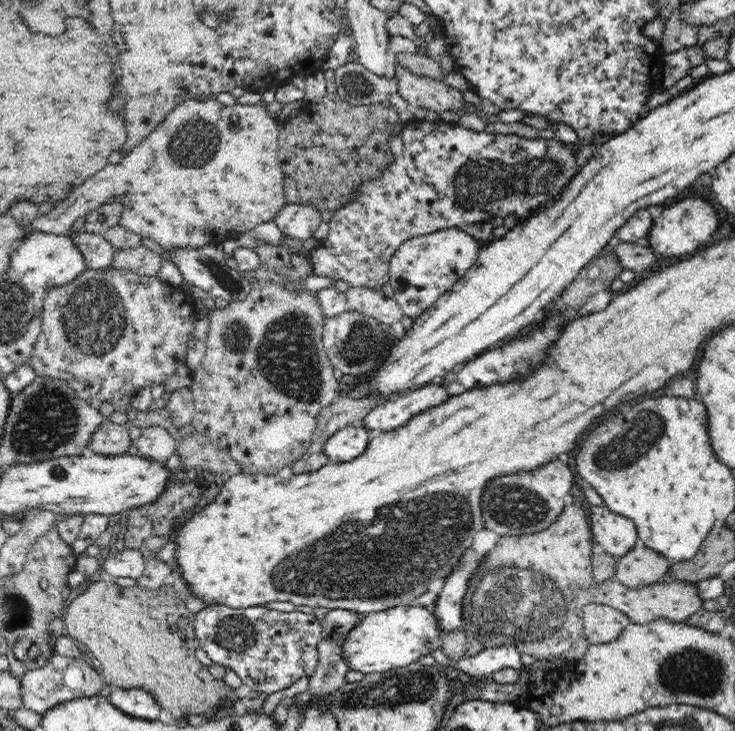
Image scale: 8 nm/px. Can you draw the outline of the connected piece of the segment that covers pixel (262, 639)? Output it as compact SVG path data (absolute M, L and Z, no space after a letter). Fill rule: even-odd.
M266 605L230 608L207 606L194 614L195 637L213 663L232 670L243 684L258 693L274 694L290 688L302 677L312 677L319 664L322 620L313 613L282 612Z

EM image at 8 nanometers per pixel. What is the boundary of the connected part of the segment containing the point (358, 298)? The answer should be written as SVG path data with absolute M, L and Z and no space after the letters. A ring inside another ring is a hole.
M350 286L345 291L348 311L356 311L392 327L404 318L394 297L388 297L380 289L366 286Z

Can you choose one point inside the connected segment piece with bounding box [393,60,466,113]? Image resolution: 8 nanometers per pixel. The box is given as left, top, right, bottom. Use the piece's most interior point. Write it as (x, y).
(414, 89)

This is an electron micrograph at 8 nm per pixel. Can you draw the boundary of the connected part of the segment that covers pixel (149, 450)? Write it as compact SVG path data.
M151 424L141 429L133 448L138 451L138 456L162 463L175 454L176 441L164 427Z

